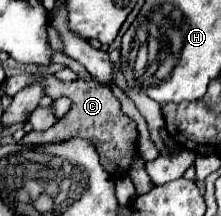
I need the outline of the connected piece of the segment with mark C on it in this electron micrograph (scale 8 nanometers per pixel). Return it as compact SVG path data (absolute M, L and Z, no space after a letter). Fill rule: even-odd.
M46 75L38 83L42 83L46 87L46 95L49 97L68 97L68 99L72 99L70 111L62 119L58 119L50 129L46 129L42 133L42 139L46 143L62 143L62 141L80 137L80 139L88 139L98 149L106 147L106 153L100 153L102 167L114 179L126 177L130 167L138 159L136 157L136 153L138 153L138 129L136 129L136 123L128 115L122 113L120 101L114 97L110 87L106 87L102 83L96 83L96 81L84 81L84 79L64 83L64 81L54 79L52 75Z

